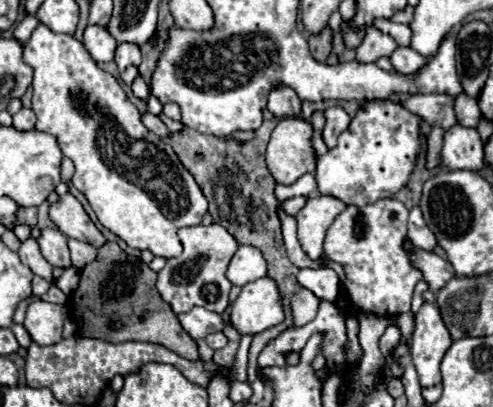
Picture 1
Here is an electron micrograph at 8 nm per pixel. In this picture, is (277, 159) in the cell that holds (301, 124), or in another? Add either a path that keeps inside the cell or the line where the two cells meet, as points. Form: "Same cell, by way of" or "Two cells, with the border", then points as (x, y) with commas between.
Same cell, by way of (283, 138)

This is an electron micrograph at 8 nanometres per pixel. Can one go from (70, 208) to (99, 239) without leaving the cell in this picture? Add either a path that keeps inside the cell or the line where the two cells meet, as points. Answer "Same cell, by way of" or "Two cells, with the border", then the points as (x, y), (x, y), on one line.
Same cell, by way of (80, 227)

